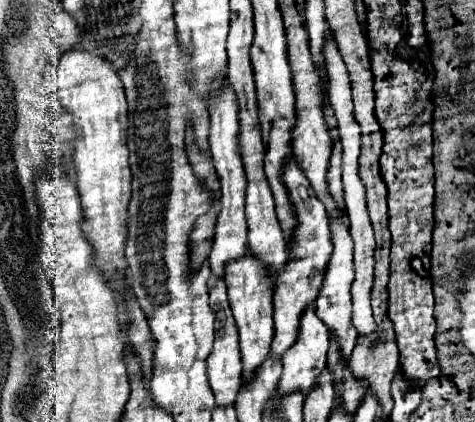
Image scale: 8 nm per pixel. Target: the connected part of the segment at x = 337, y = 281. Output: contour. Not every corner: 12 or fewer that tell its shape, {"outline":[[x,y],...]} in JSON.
{"outline":[[343,214],[329,216],[333,254],[317,316],[335,332],[347,360],[357,340],[351,322],[353,240]]}

